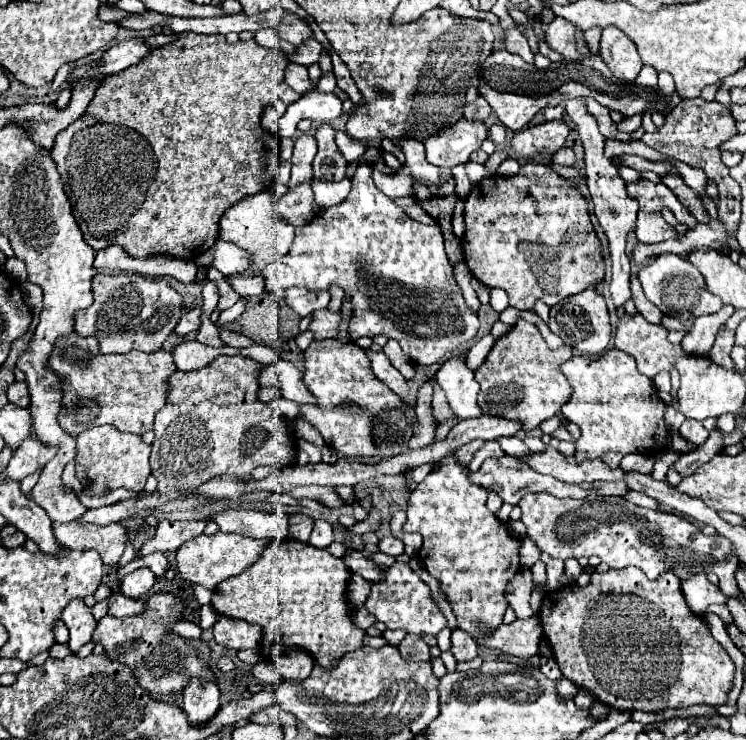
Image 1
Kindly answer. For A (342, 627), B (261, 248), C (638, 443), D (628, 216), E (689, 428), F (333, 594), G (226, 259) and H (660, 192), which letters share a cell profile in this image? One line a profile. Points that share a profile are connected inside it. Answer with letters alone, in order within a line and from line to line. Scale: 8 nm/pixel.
A F
B
C
D
E
G
H

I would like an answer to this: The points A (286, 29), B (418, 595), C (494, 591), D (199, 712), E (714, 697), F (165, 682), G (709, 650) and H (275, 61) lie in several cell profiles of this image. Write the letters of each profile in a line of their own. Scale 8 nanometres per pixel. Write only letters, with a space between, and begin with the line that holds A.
A
B
C
D
E G
F
H

